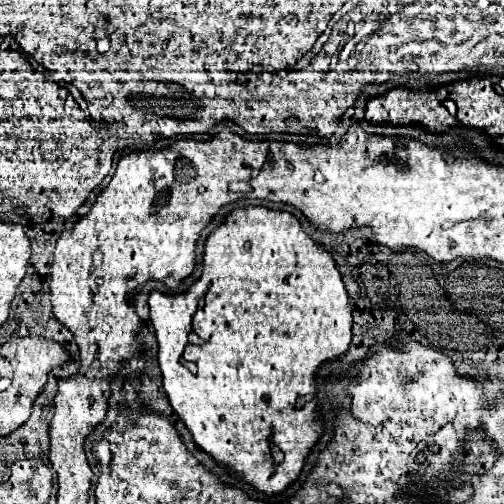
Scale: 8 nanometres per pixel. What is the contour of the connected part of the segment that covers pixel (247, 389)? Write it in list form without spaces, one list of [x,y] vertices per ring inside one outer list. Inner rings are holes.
[[[239,208],[227,216],[227,222],[221,224],[205,244],[205,258],[203,258],[203,274],[201,278],[185,292],[177,296],[167,296],[159,292],[151,292],[149,296],[151,306],[151,324],[155,328],[159,340],[159,368],[163,374],[163,388],[167,392],[169,404],[173,412],[183,420],[183,424],[193,434],[195,444],[207,452],[217,464],[231,468],[245,484],[253,486],[255,490],[263,492],[265,496],[283,494],[301,474],[305,460],[313,446],[319,442],[323,434],[323,418],[321,418],[321,400],[317,398],[317,370],[319,366],[343,358],[343,354],[351,346],[351,304],[347,290],[343,286],[341,274],[335,266],[333,256],[315,244],[301,228],[299,220],[289,212],[269,210],[269,208]],[[311,396],[311,404],[299,404],[301,398]],[[273,446],[283,452],[283,462],[273,460]]]

